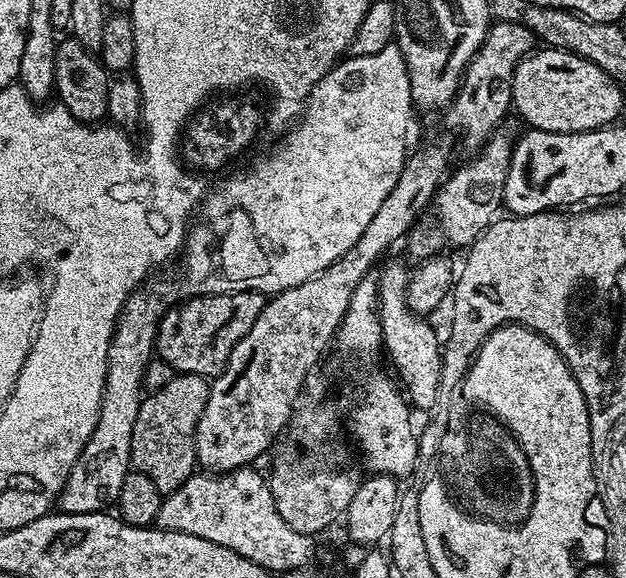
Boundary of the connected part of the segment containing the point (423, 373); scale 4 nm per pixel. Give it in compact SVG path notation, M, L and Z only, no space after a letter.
M401 262L380 263L376 271L379 280L377 299L381 305L381 341L384 353L389 353L397 374L401 377L400 385L405 385L404 393L414 407L421 410L435 407L437 385L441 375L442 339L437 339L433 331L432 321L426 320L422 315L411 312L407 304L407 284L409 283L410 267Z

